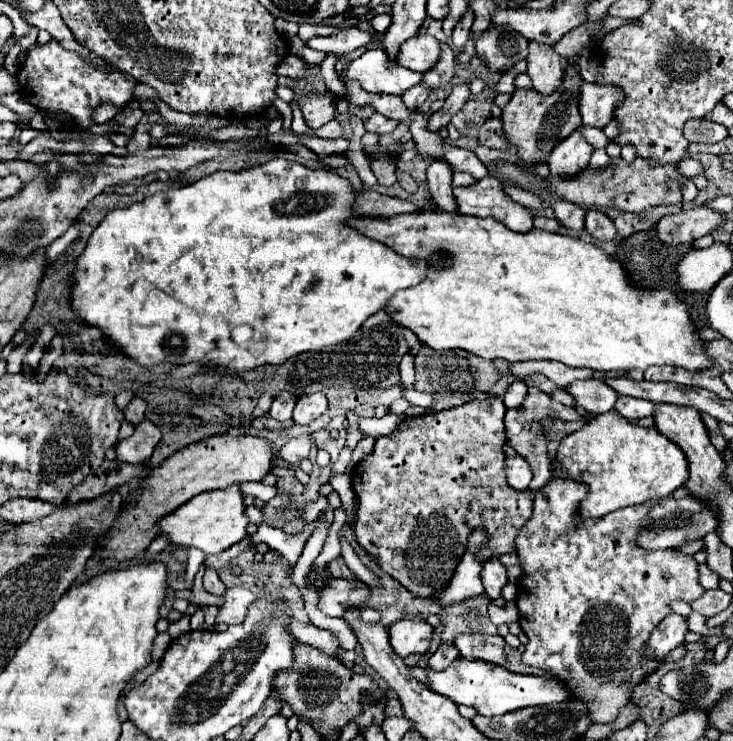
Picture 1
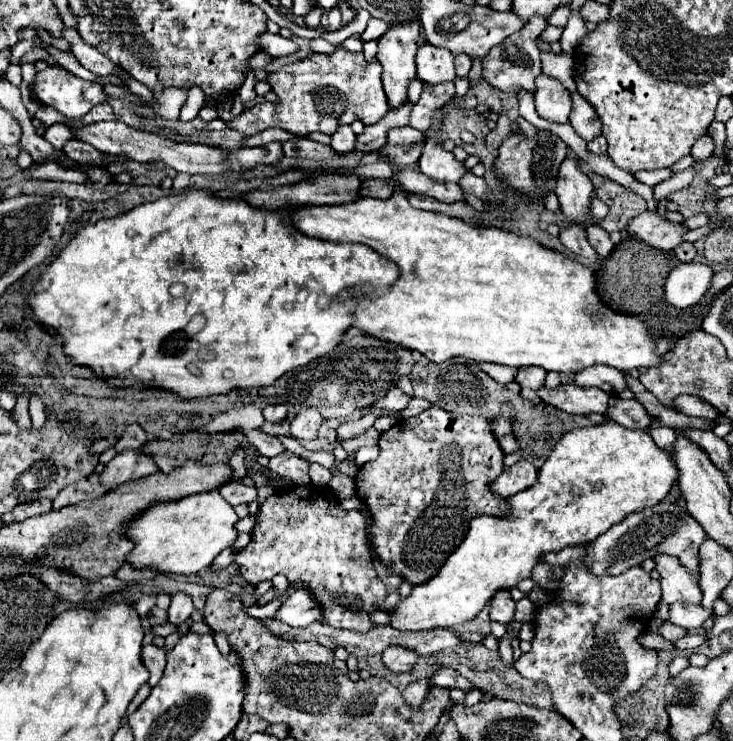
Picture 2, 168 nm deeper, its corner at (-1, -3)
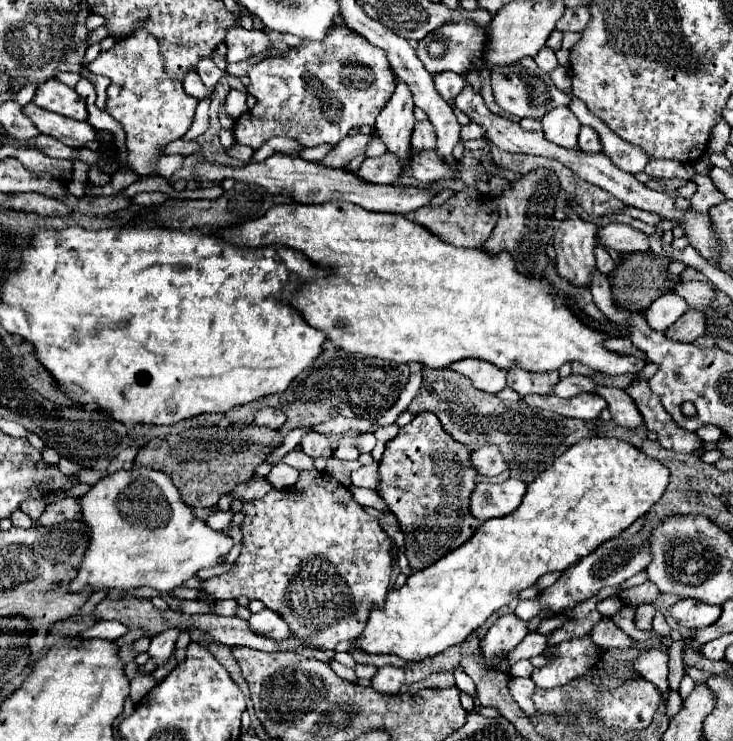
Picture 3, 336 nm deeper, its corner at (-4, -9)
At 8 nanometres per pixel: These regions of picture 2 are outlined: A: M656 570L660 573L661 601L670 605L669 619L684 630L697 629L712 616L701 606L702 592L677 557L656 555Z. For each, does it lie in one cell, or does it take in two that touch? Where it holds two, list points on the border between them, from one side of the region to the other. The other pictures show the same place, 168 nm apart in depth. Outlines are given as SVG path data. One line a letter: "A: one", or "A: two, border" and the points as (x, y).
A: two, border (700, 604), (678, 601), (670, 606)

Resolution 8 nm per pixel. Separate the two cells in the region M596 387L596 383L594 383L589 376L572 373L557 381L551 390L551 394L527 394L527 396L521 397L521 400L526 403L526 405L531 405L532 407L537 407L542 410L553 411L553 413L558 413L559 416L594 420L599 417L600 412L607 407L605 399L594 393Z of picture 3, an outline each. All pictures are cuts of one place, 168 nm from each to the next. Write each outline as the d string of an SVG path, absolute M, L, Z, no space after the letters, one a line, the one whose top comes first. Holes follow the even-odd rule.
M572 373L555 383L551 394L555 397L569 398L581 395L582 392L594 392L596 383L588 376Z
M582 392L581 395L560 398L552 394L527 394L521 397L526 405L538 409L553 411L559 416L572 417L582 420L594 420L607 407L607 403L600 395L594 392Z

